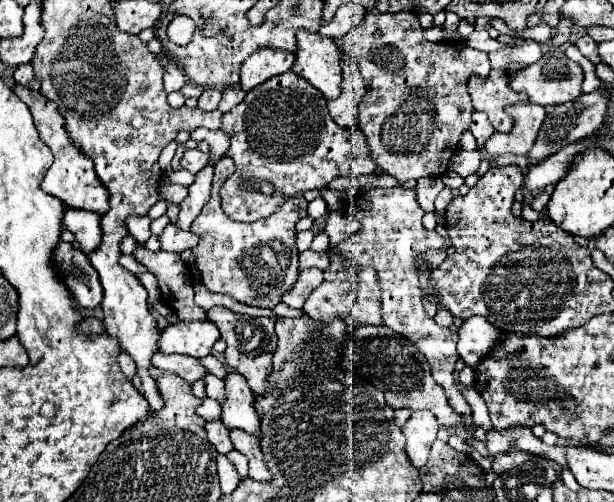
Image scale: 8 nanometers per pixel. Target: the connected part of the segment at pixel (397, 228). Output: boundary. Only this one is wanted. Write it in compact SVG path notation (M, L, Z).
M393 187L393 189L371 189L363 191L361 195L355 195L349 205L351 215L357 217L361 223L361 231L355 233L351 239L343 241L339 245L341 255L349 257L349 261L373 267L377 271L377 281L381 287L381 311L383 311L383 323L391 327L393 331L401 333L405 339L413 341L417 349L425 355L425 359L431 365L433 379L443 387L445 395L449 397L449 405L455 413L461 413L465 417L463 425L467 429L467 443L475 437L475 423L471 419L471 407L467 405L465 397L461 395L455 377L453 367L459 359L457 353L457 331L453 329L441 329L427 313L423 311L423 291L419 285L419 265L421 259L427 255L429 249L443 249L445 239L439 237L439 233L427 231L421 225L423 209L417 203L415 191Z

